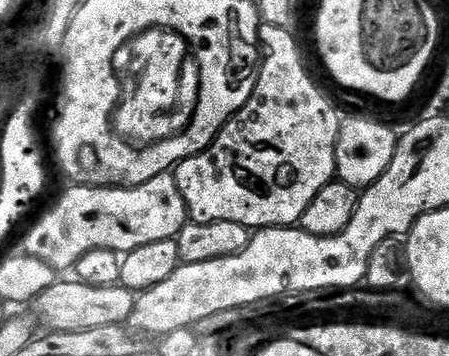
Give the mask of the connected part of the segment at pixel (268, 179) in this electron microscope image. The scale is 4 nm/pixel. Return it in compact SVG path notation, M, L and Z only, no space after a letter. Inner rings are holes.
M261 25L260 45L262 47L262 61L258 67L256 75L256 87L252 93L252 99L243 106L240 111L233 116L228 123L218 132L218 136L200 154L195 154L193 158L182 160L174 167L178 192L182 192L182 200L186 200L188 217L198 224L210 224L218 220L230 220L230 224L242 224L248 227L249 231L268 230L271 226L295 227L301 216L310 208L310 200L326 188L326 184L336 178L336 141L342 121L342 114L332 107L332 102L312 83L312 78L308 75L308 70L304 67L304 58L300 55L300 46L296 43L295 33L286 28L276 28L274 26Z

